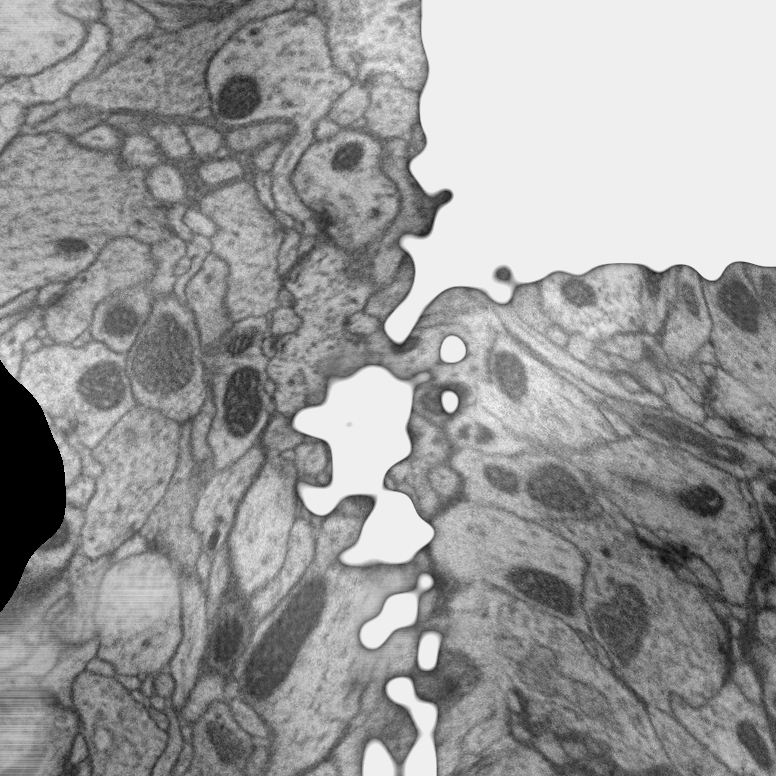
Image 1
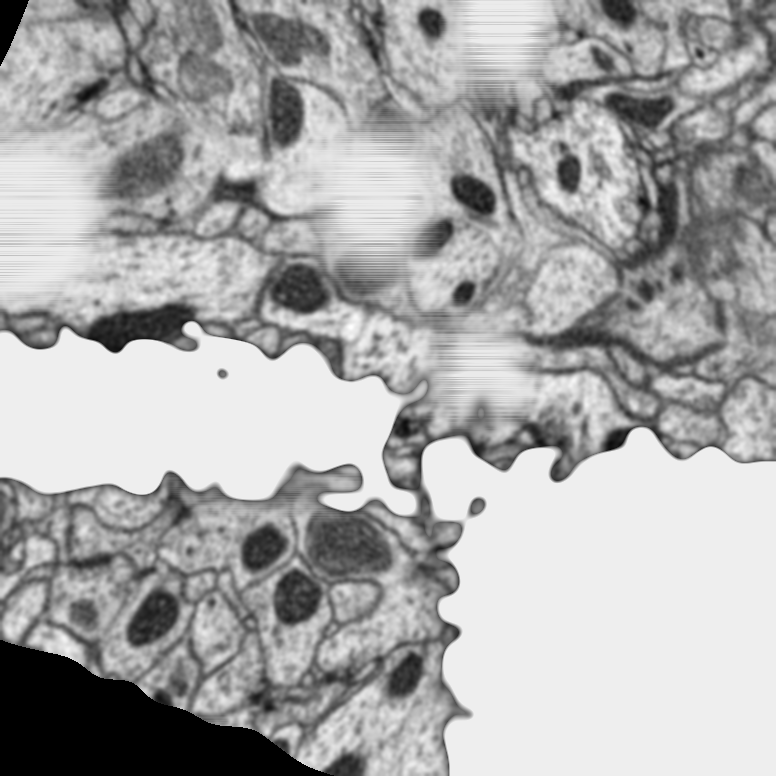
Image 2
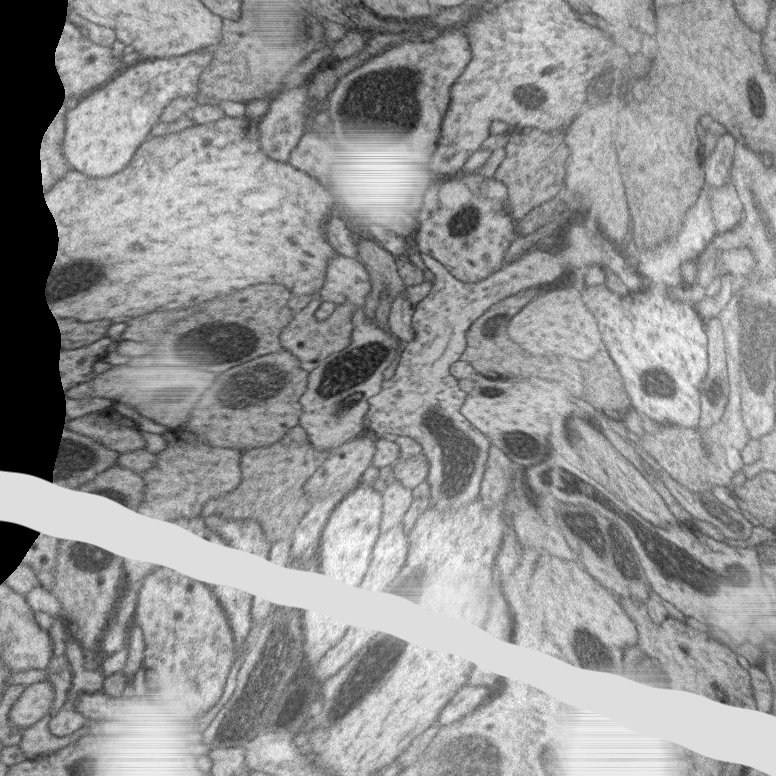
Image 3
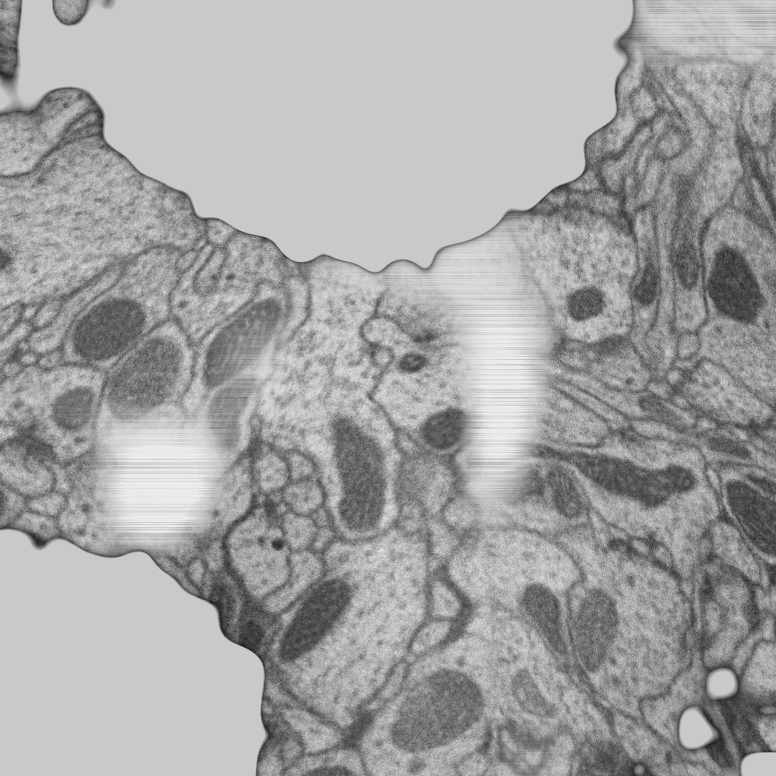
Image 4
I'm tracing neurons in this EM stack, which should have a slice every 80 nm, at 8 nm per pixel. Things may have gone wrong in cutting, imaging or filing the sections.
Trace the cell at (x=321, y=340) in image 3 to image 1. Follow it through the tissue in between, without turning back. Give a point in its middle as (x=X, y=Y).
(x=247, y=237)

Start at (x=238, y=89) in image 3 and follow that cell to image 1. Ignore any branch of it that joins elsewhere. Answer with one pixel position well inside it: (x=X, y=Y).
(x=128, y=23)

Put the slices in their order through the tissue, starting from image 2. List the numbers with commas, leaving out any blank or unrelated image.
2, 1, 4, 3

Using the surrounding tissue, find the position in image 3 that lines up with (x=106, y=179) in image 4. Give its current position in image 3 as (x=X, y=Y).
(x=202, y=187)

